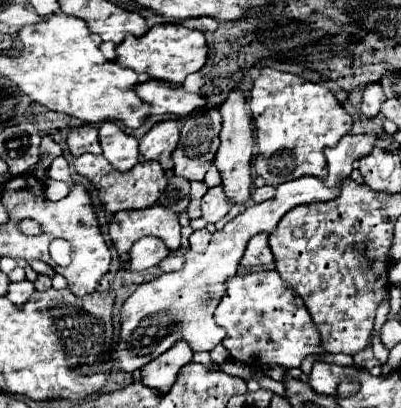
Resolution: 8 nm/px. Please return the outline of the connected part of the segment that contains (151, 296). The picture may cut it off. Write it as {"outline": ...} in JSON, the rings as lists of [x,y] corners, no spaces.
{"outline":[[[345,135],[337,147],[325,149],[329,163],[329,175],[325,179],[301,177],[277,187],[277,195],[265,203],[251,203],[247,209],[229,221],[221,231],[215,231],[207,251],[185,253],[185,265],[181,271],[163,273],[161,277],[143,283],[137,291],[125,301],[121,311],[121,341],[113,351],[113,359],[119,363],[121,371],[135,371],[157,359],[157,355],[171,349],[177,341],[187,341],[191,349],[211,351],[217,343],[225,339],[225,329],[213,321],[213,313],[225,295],[225,281],[237,273],[239,259],[245,253],[249,239],[257,233],[273,233],[279,219],[293,209],[309,201],[329,201],[341,193],[341,181],[347,179],[353,171],[353,163],[367,153],[371,153],[377,137],[373,135]]]}

